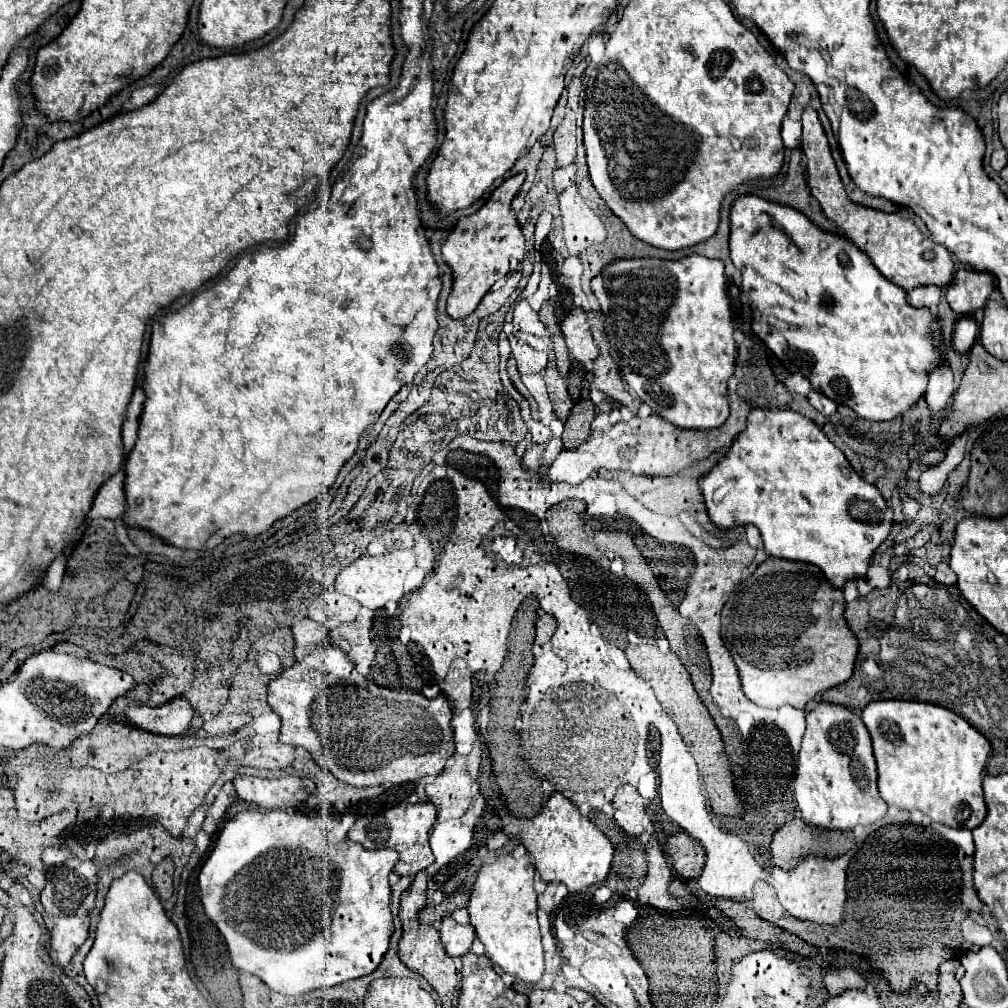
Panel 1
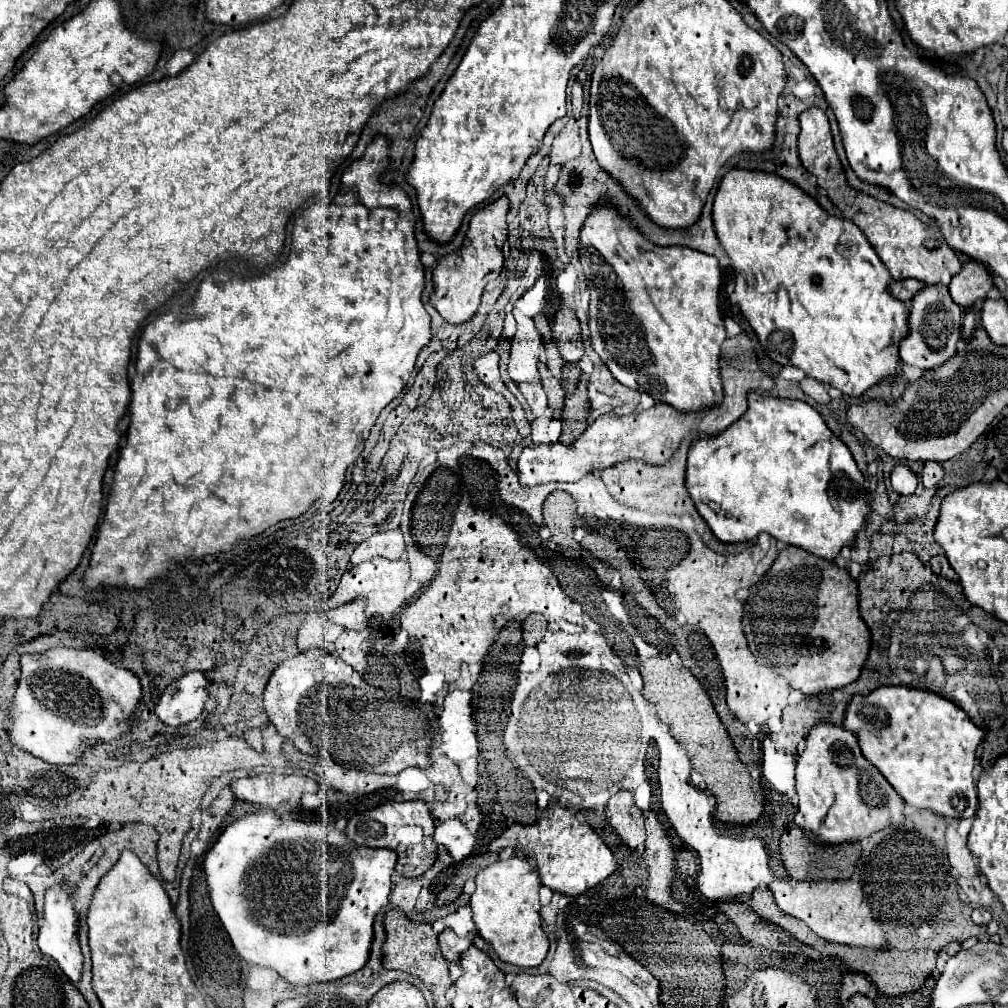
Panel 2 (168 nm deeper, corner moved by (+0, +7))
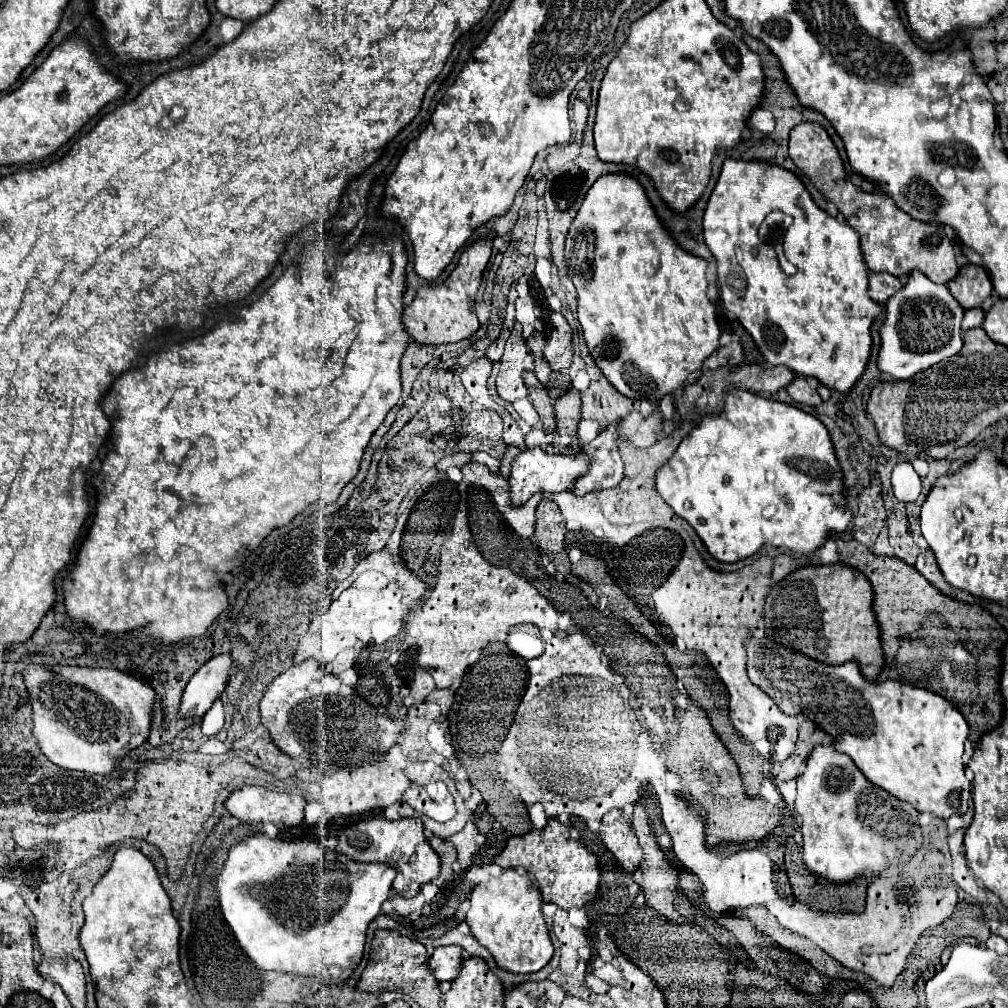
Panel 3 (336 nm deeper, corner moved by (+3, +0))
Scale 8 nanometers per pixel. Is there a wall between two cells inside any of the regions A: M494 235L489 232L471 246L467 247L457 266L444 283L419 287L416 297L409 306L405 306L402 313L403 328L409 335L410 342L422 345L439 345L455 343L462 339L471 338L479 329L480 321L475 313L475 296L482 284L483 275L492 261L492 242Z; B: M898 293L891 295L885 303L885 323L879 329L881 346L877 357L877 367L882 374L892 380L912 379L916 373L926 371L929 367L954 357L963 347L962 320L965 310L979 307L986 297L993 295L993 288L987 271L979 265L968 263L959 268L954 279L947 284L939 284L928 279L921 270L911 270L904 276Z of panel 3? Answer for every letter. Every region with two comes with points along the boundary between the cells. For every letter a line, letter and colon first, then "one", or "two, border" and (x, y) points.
A: one
B: two, border (946, 284), (950, 294), (964, 310)

